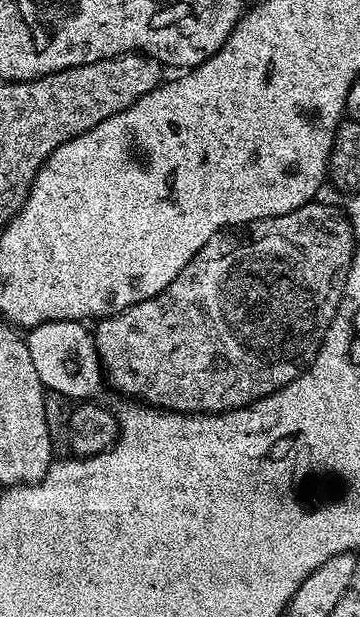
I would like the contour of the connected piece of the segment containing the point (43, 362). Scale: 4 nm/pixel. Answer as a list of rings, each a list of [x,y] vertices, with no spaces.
[[[51,321],[39,324],[26,335],[30,359],[37,368],[45,390],[62,394],[72,401],[88,401],[104,384],[103,365],[97,353],[95,336],[79,321]]]

